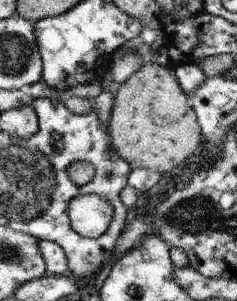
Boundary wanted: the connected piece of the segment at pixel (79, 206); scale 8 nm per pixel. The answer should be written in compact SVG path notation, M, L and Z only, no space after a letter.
M76 195L68 206L71 223L81 236L96 239L111 225L114 209L99 195Z

